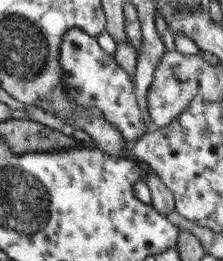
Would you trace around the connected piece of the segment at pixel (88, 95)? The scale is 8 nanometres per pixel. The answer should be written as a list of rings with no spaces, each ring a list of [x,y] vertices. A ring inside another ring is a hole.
[[[80,28],[67,30],[62,46],[59,46],[59,61],[69,97],[73,97],[77,109],[101,109],[103,117],[123,133],[123,139],[130,146],[146,134],[146,126],[142,122],[143,112],[139,110],[138,95],[134,90],[134,79],[113,60],[113,57],[107,56],[107,52],[102,49],[94,35]]]

